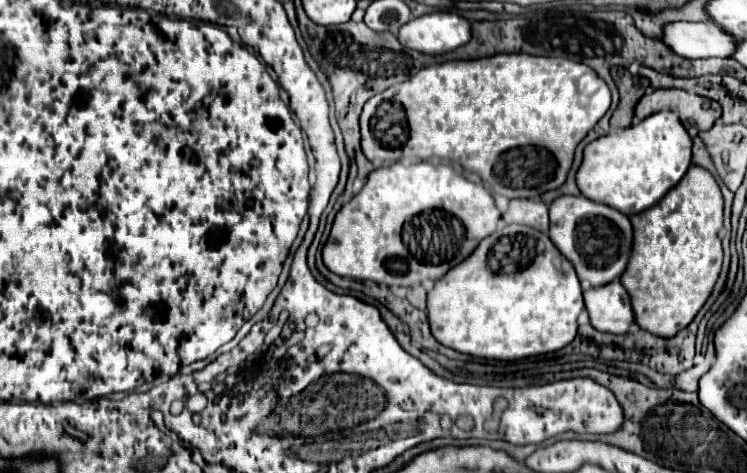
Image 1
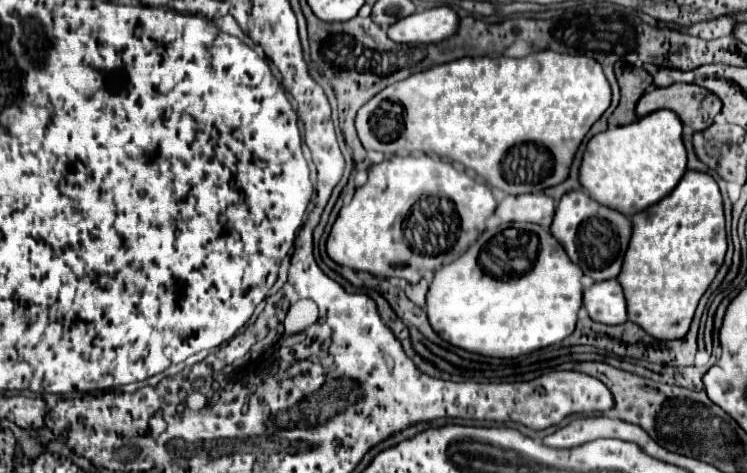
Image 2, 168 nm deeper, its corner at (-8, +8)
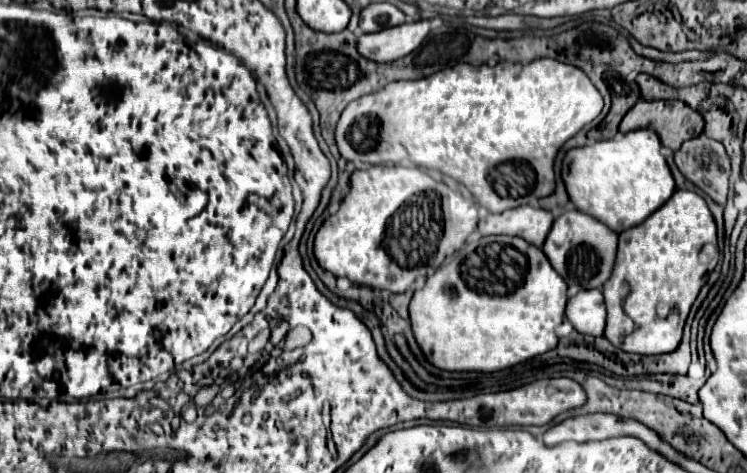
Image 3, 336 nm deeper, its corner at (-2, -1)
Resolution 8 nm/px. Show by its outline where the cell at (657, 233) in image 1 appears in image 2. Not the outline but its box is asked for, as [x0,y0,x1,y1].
[618,170,727,340]

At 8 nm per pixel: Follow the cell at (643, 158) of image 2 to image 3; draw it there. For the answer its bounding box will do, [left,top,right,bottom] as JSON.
[562,129,674,233]

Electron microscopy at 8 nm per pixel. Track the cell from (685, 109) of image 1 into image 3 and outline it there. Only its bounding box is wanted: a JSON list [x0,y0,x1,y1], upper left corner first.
[620,101,704,151]

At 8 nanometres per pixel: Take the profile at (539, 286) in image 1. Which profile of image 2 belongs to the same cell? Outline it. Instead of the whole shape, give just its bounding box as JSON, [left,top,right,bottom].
[426,222,582,358]

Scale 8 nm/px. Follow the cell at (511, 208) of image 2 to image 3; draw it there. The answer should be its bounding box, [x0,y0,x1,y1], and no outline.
[478,205,554,247]

